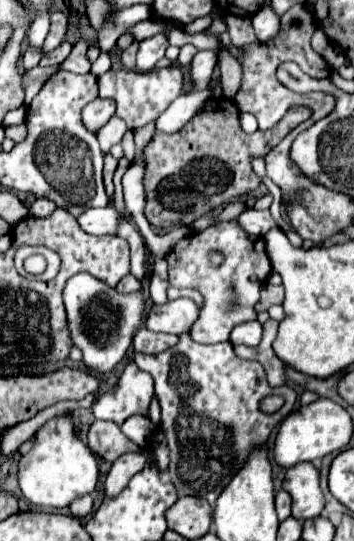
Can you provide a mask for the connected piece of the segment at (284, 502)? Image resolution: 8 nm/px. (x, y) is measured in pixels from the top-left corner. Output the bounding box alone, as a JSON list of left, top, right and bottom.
[276,490,292,520]

